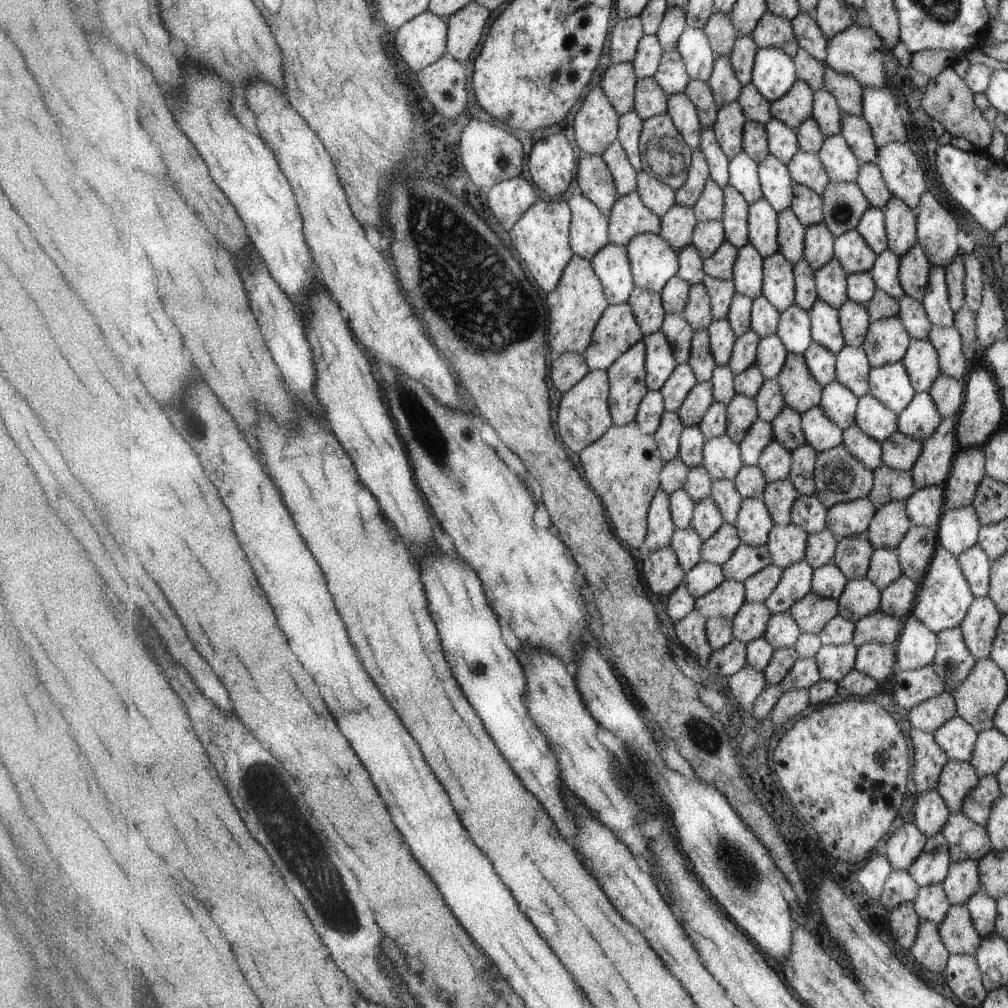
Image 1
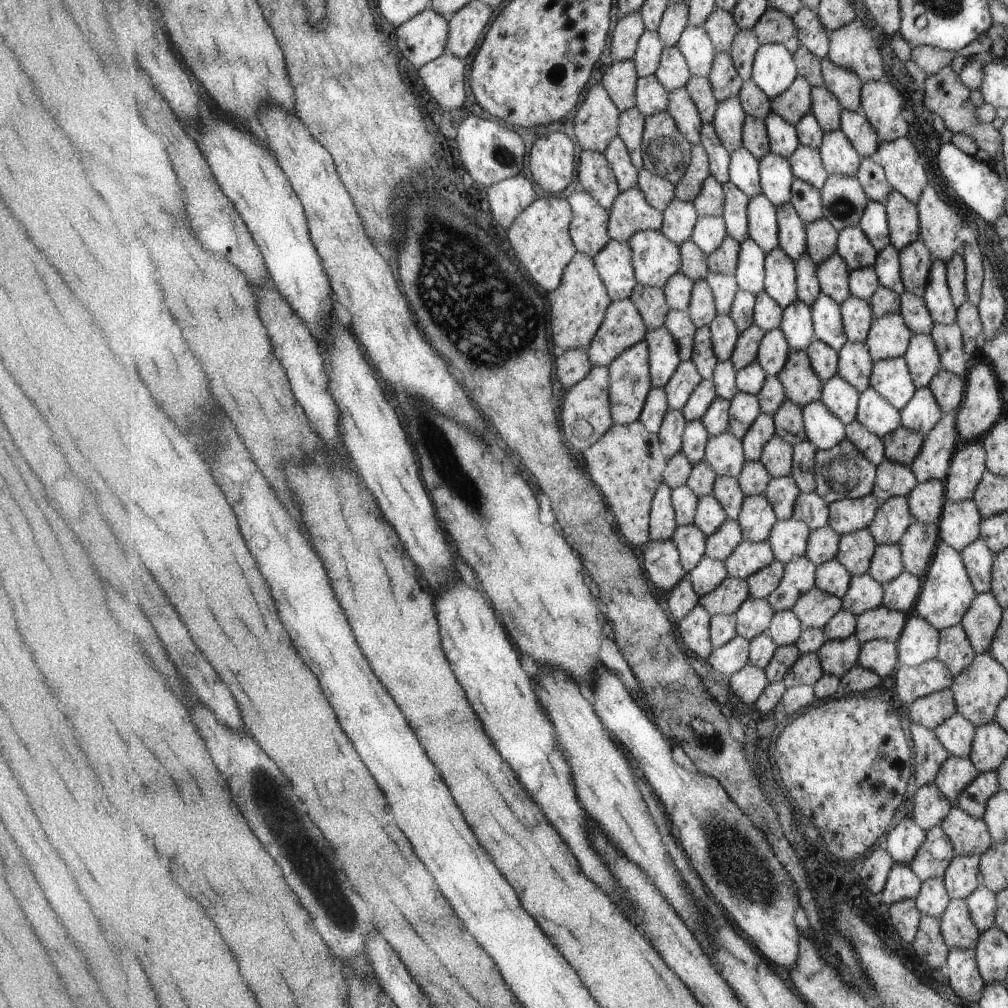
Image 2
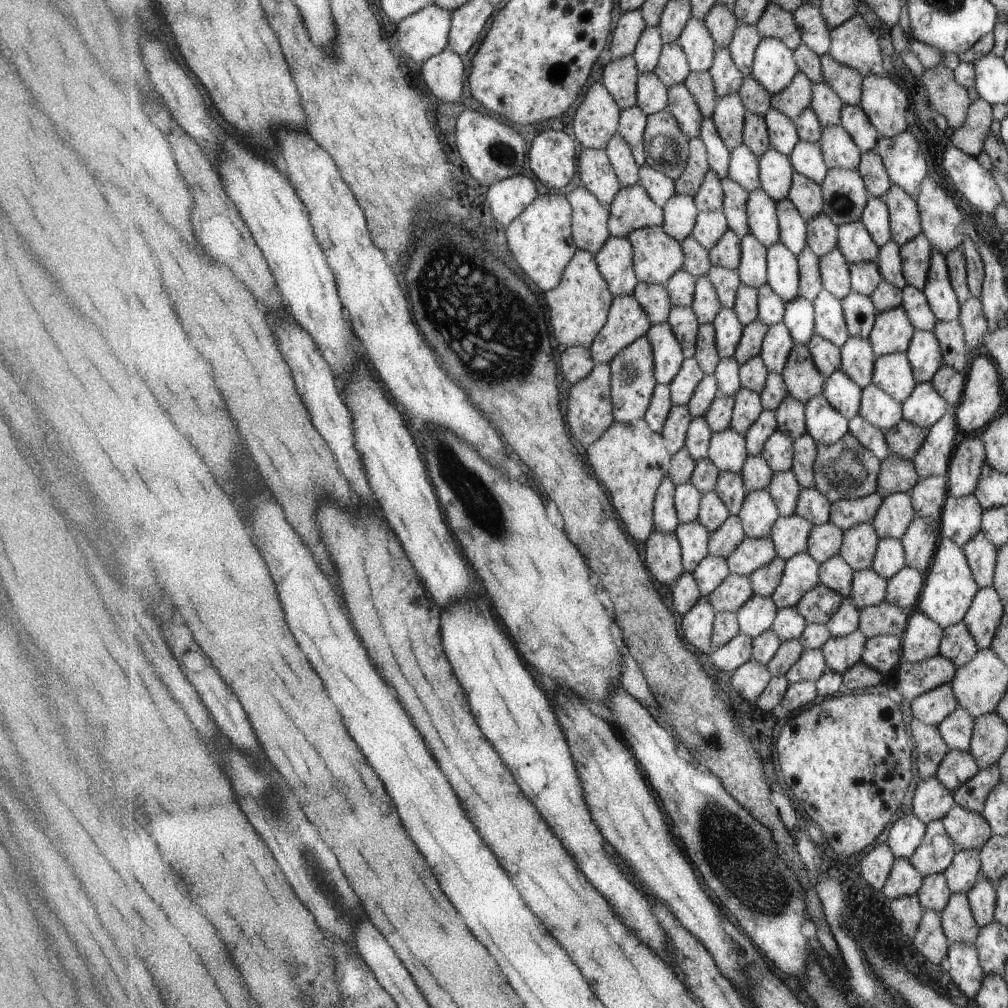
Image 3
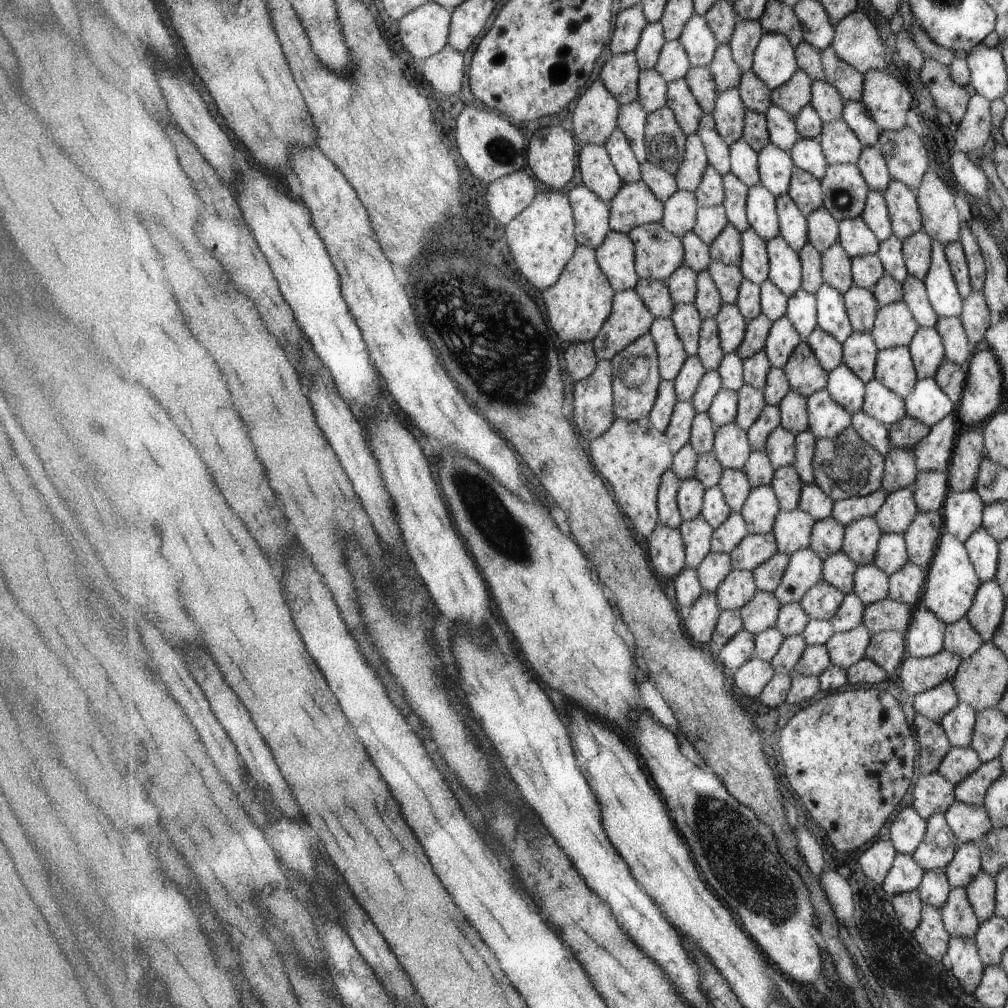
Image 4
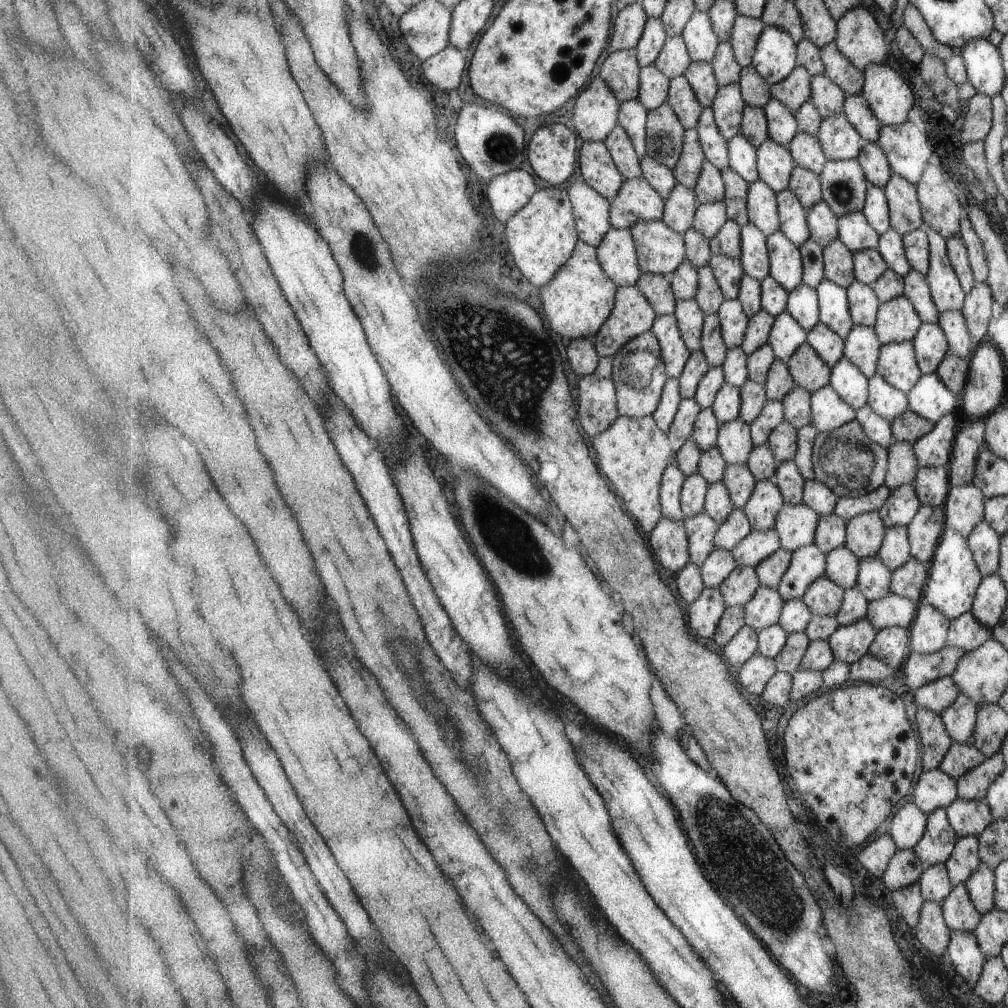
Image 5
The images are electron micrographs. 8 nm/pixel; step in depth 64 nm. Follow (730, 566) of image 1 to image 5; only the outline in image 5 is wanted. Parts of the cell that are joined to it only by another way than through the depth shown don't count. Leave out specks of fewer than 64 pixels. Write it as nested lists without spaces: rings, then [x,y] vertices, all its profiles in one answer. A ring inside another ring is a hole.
[[[776,528],[773,530],[754,530],[746,536],[732,552],[738,566],[758,567],[769,556],[773,556],[782,546],[782,537]]]

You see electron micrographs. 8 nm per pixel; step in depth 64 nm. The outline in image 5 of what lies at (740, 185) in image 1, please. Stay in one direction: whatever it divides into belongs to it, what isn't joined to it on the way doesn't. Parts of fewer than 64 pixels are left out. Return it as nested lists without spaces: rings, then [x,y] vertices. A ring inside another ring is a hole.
[[[743,133],[735,136],[729,144],[730,167],[735,169],[749,184],[760,179],[758,171],[758,147],[747,140]]]

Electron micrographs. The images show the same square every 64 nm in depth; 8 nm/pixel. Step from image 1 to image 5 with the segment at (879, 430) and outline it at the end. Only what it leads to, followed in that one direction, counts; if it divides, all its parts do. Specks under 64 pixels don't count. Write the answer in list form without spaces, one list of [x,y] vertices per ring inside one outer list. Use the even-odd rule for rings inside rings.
[[[875,374],[870,378],[870,395],[867,402],[869,408],[873,408],[879,416],[887,418],[889,422],[897,420],[901,414],[905,414],[909,409],[910,396],[889,384],[883,376]]]

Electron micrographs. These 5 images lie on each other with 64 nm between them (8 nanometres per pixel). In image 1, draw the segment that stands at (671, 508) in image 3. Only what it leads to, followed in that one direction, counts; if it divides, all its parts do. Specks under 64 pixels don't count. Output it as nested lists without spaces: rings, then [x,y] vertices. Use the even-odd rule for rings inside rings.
[[[659,489],[648,512],[648,535],[643,544],[642,552],[657,552],[671,544],[674,539],[675,521],[671,516],[671,495]]]

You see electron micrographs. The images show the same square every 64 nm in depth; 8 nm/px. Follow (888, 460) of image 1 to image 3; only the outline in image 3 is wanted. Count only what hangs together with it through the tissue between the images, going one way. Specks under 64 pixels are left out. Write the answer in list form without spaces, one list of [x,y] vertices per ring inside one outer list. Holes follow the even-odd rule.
[[[902,420],[895,428],[891,428],[886,432],[890,452],[897,454],[897,456],[907,457],[907,460],[914,460],[929,431],[911,424],[907,420]]]

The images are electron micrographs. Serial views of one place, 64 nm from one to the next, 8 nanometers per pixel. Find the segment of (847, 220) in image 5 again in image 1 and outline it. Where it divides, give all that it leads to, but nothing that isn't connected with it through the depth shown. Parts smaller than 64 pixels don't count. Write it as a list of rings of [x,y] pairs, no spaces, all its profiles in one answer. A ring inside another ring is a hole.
[[[857,229],[836,237],[834,251],[835,258],[843,264],[848,275],[871,272],[879,255]]]

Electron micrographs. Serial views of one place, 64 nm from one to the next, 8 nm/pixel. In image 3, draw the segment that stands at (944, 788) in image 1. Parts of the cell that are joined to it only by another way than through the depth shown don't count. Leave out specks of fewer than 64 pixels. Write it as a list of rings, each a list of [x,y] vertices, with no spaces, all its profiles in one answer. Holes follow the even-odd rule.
[[[950,750],[950,754],[941,763],[936,777],[955,794],[963,784],[975,778],[979,771],[978,760],[975,760],[971,751]]]

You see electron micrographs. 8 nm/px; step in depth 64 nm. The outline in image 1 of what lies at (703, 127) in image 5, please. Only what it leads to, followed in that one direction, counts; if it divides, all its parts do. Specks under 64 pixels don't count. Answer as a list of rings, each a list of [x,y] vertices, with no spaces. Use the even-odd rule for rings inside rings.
[[[714,128],[702,131],[701,150],[710,166],[710,178],[715,180],[721,188],[729,186],[730,160],[727,158],[727,154],[723,152],[721,146],[719,146]]]

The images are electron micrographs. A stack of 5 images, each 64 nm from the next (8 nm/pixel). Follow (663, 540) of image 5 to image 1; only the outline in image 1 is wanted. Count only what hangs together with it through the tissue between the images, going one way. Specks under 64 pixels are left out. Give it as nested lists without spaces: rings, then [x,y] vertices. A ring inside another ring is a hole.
[[[671,545],[645,554],[642,563],[647,588],[657,597],[671,596],[686,580],[686,569],[679,564],[679,557]]]

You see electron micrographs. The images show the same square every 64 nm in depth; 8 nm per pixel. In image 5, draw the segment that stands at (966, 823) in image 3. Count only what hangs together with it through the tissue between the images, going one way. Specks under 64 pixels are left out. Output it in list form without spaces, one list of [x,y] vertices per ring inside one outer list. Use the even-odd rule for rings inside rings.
[[[958,798],[946,811],[951,826],[959,837],[979,838],[994,821],[990,804],[984,800]]]

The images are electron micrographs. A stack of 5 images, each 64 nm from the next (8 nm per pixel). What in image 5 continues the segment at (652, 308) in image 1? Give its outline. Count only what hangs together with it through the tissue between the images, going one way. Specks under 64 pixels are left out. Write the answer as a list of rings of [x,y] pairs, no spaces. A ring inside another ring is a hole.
[[[642,274],[637,288],[642,289],[643,296],[651,301],[654,305],[655,312],[658,316],[673,315],[676,310],[674,288],[671,288],[671,279],[666,276],[656,274]]]

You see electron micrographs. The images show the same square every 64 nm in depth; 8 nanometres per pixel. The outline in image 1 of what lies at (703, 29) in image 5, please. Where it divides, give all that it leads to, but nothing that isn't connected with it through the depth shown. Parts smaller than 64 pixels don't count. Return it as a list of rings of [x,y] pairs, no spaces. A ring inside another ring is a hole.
[[[687,26],[676,49],[683,56],[683,60],[686,60],[690,77],[693,80],[707,83],[717,59],[707,33],[704,30],[695,30],[695,28]]]

